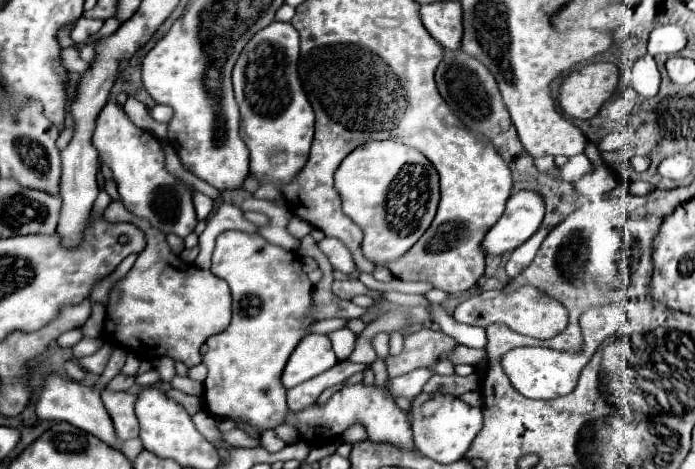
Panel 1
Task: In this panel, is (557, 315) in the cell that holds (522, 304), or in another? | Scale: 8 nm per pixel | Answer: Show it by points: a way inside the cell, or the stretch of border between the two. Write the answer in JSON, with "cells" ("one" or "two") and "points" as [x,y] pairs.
{"cells":"one","points":[[525,304]]}

